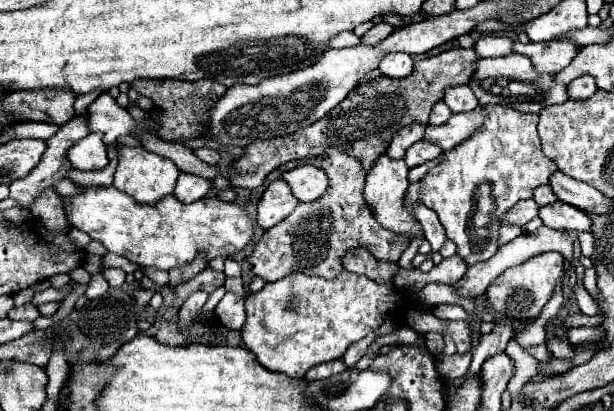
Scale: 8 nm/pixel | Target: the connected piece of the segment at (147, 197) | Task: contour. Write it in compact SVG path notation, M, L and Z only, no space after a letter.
M122 147L118 169L114 175L114 187L118 191L128 193L134 201L138 201L142 205L156 205L162 197L174 193L178 175L180 175L180 171L174 165L174 161L170 161L162 155L154 155L152 151L146 151L144 147Z

